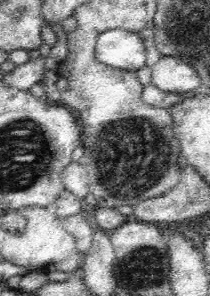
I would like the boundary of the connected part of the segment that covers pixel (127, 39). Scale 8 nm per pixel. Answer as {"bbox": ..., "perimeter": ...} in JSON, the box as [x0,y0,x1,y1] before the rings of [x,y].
{"bbox":[97,29,147,71],"perimeter":[[[111,29],[97,39],[97,59],[103,65],[123,71],[139,71],[145,67],[147,53],[141,37],[125,29]]]}

